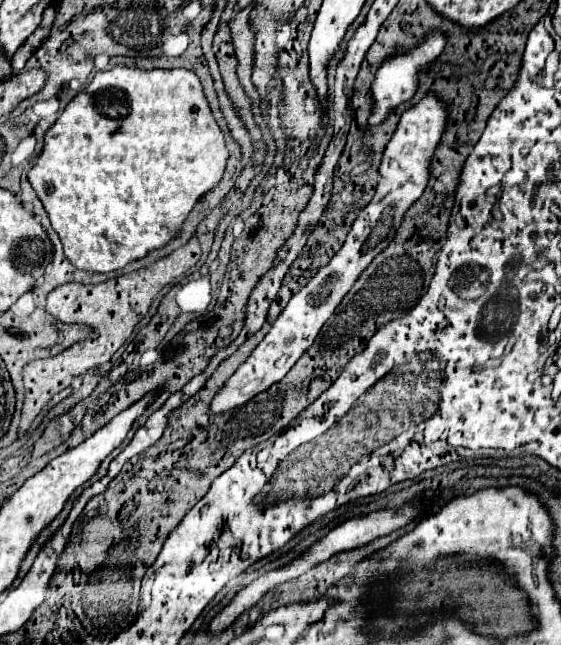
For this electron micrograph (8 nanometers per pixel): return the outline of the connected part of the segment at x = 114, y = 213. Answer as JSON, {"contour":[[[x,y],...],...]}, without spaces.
{"contour":[[[118,64],[106,72],[98,72],[92,78],[92,82],[68,102],[68,106],[58,116],[58,120],[48,128],[48,132],[44,134],[44,150],[36,158],[36,164],[30,168],[28,182],[32,184],[34,192],[38,194],[40,202],[44,204],[44,208],[50,216],[52,228],[58,232],[58,236],[64,244],[64,254],[72,262],[72,266],[76,266],[80,270],[88,270],[88,272],[112,272],[112,270],[124,268],[132,260],[146,256],[154,248],[166,246],[178,234],[182,222],[186,220],[186,216],[194,208],[194,204],[220,182],[220,178],[224,174],[226,160],[228,160],[228,150],[224,146],[224,136],[210,112],[210,106],[204,96],[204,88],[192,70],[186,70],[186,68],[144,70],[138,66]]]}

